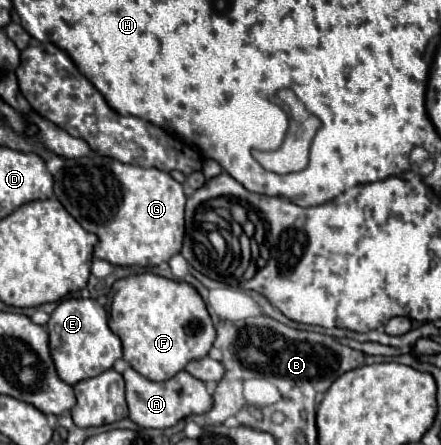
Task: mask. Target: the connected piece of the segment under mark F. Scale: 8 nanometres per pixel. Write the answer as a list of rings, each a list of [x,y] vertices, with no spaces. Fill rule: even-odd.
[[[154,273],[130,275],[124,279],[118,279],[112,285],[112,307],[110,307],[108,325],[110,325],[110,331],[118,335],[124,345],[124,361],[130,363],[134,371],[138,371],[150,381],[168,381],[178,371],[182,371],[186,363],[206,357],[216,339],[212,319],[198,291],[188,283],[164,279]]]

